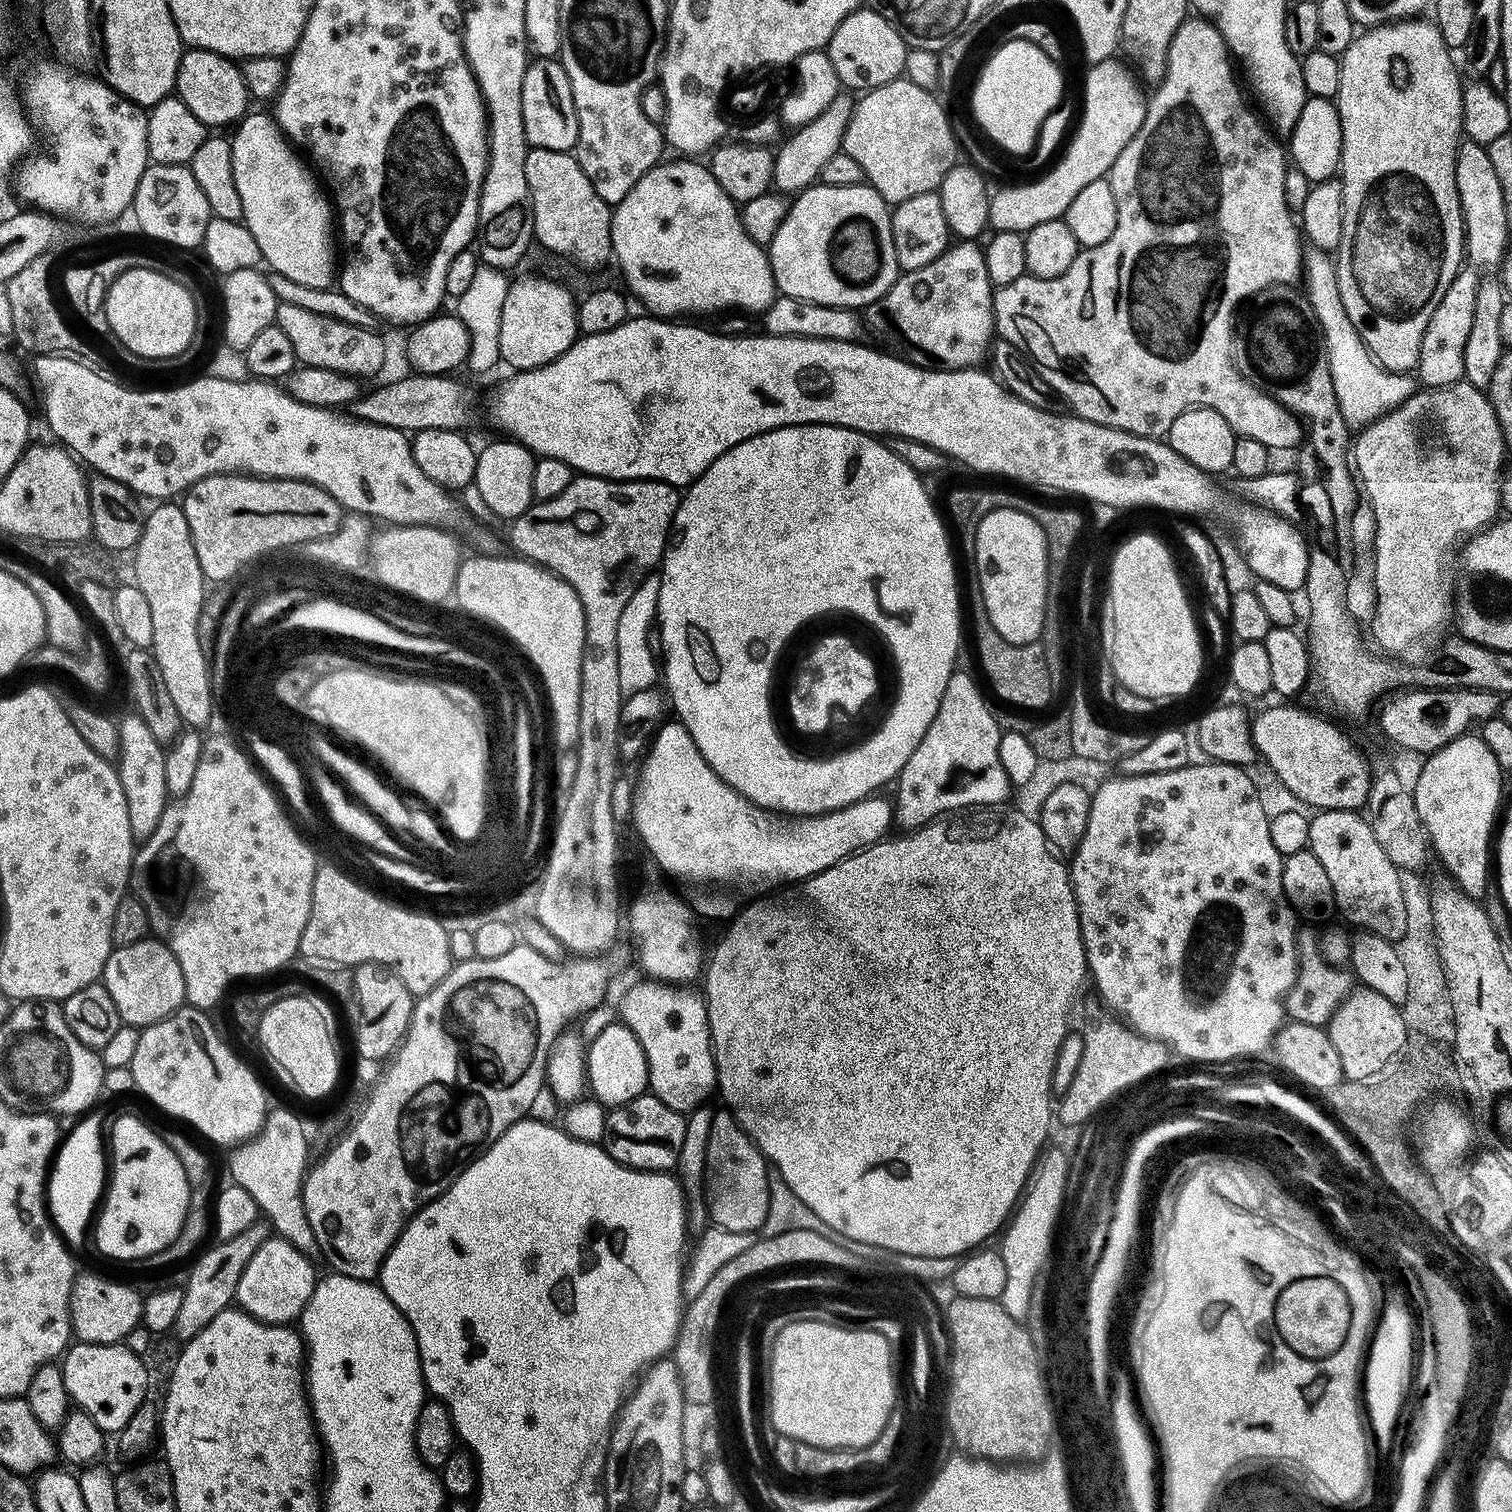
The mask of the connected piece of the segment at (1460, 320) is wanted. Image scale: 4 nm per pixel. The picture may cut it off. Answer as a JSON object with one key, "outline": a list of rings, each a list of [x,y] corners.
{"outline":[[[1470,139],[1461,143],[1456,152],[1456,185],[1460,195],[1460,209],[1464,215],[1466,263],[1457,272],[1454,282],[1450,282],[1450,290],[1442,294],[1442,302],[1438,302],[1438,310],[1430,314],[1426,334],[1422,334],[1418,380],[1424,388],[1441,388],[1464,380],[1466,338],[1470,338],[1470,326],[1474,326],[1474,301],[1478,299],[1478,286],[1481,280],[1499,269],[1505,252],[1510,248],[1506,202],[1502,198],[1498,173],[1490,162],[1485,145]]]}

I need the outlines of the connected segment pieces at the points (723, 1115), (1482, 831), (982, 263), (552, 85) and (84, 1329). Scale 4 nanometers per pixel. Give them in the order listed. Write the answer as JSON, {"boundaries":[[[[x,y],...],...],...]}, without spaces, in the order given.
{"boundaries":[[[[727,1110],[717,1111],[712,1119],[707,1144],[706,1195],[711,1221],[719,1228],[735,1232],[759,1231],[769,1209],[769,1165],[760,1149]]],[[[1465,734],[1427,757],[1425,768],[1417,784],[1418,814],[1427,832],[1431,851],[1435,855],[1437,852],[1452,867],[1452,872],[1456,875],[1455,883],[1469,896],[1477,898],[1483,897],[1489,891],[1487,888],[1490,849],[1494,844],[1492,823],[1495,822],[1496,811],[1500,808],[1500,779],[1502,773],[1498,762],[1494,762],[1494,754],[1490,754],[1490,746],[1486,746],[1486,742],[1480,739],[1479,735]]],[[[960,240],[928,265],[897,276],[894,286],[879,301],[880,312],[873,314],[872,324],[905,340],[920,355],[921,365],[949,372],[980,366],[994,343],[993,295],[983,247]]],[[[536,58],[529,63],[522,78],[522,126],[529,145],[534,148],[572,152],[578,138],[578,118],[570,78],[556,58]]],[[[88,1272],[77,1275],[70,1294],[70,1318],[72,1331],[77,1341],[85,1344],[118,1344],[127,1341],[127,1336],[144,1319],[144,1296],[136,1293],[128,1284],[107,1280]]]]}

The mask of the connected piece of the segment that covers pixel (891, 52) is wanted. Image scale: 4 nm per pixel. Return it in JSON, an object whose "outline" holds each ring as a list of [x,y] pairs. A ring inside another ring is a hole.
{"outline":[[[867,6],[857,8],[856,11],[851,12],[849,16],[840,23],[838,30],[834,30],[834,34],[828,40],[826,55],[828,61],[834,66],[837,81],[839,81],[843,87],[845,84],[848,88],[867,90],[888,84],[891,80],[901,79],[901,77],[905,75],[904,63],[906,62],[909,47],[904,43],[904,39],[900,37],[900,31],[896,29],[896,25],[884,15],[883,11],[875,11],[876,12],[871,12]]]}

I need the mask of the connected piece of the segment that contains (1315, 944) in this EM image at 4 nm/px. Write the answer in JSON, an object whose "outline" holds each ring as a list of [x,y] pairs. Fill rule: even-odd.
{"outline":[[[1304,926],[1296,933],[1296,953],[1300,959],[1300,969],[1296,971],[1296,981],[1286,997],[1286,1012],[1295,1023],[1309,1024],[1324,1028],[1332,1015],[1354,989],[1354,976],[1347,967],[1332,965],[1323,956],[1320,939],[1315,927]]]}

